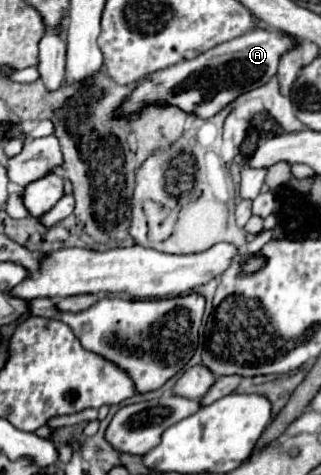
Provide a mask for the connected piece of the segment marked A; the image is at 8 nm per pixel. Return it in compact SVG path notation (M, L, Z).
M256 28L254 32L242 34L202 52L194 60L182 60L170 68L150 74L122 104L122 110L138 112L148 102L168 102L186 112L196 112L200 118L210 118L242 92L266 84L276 74L282 52L286 52L286 48L296 48L298 44L302 44L298 38L280 30Z

